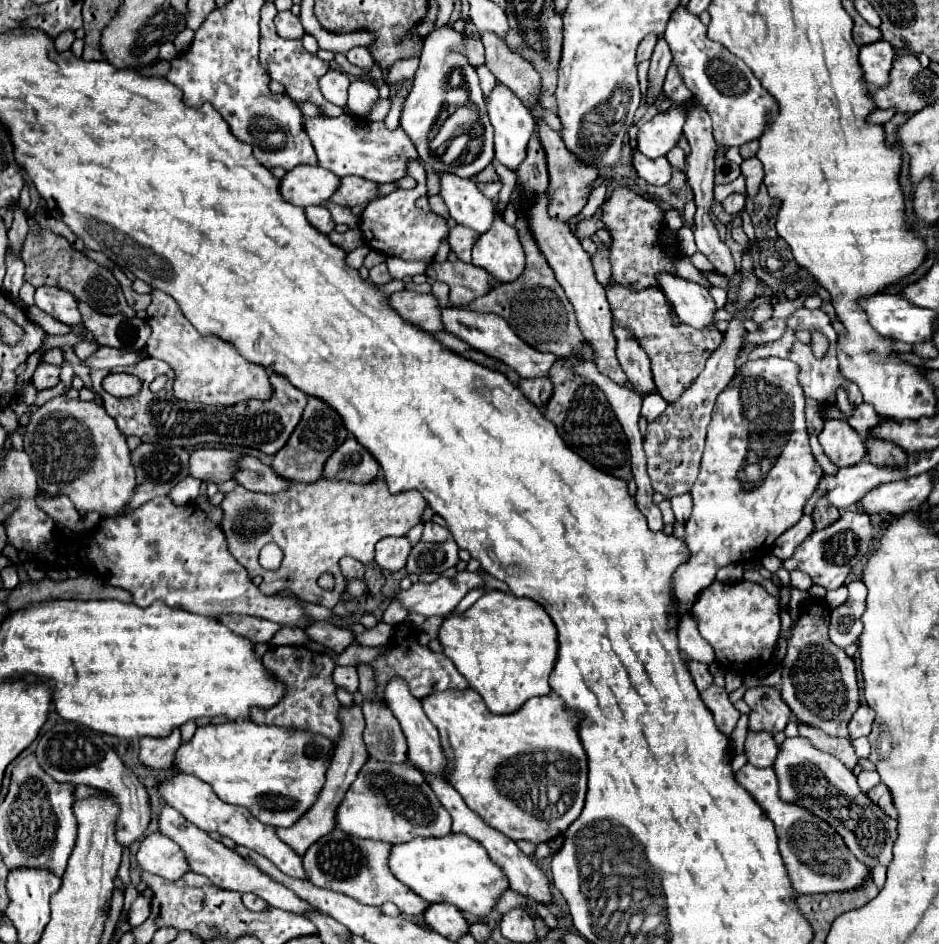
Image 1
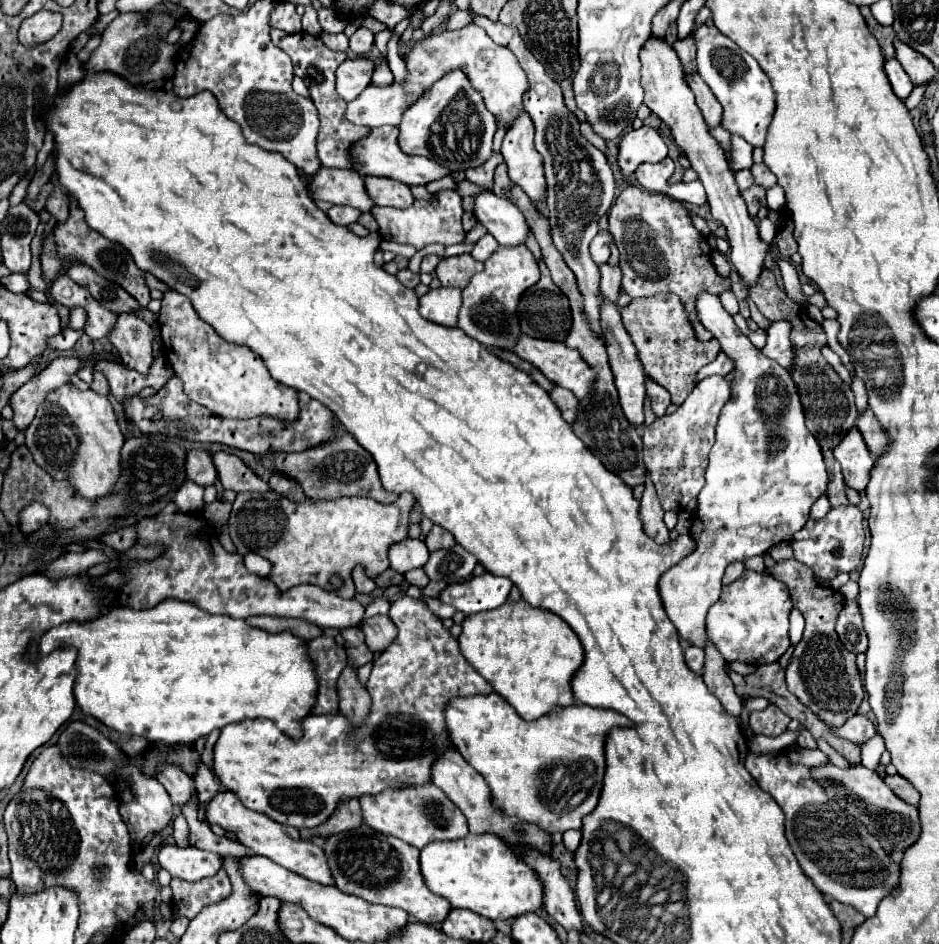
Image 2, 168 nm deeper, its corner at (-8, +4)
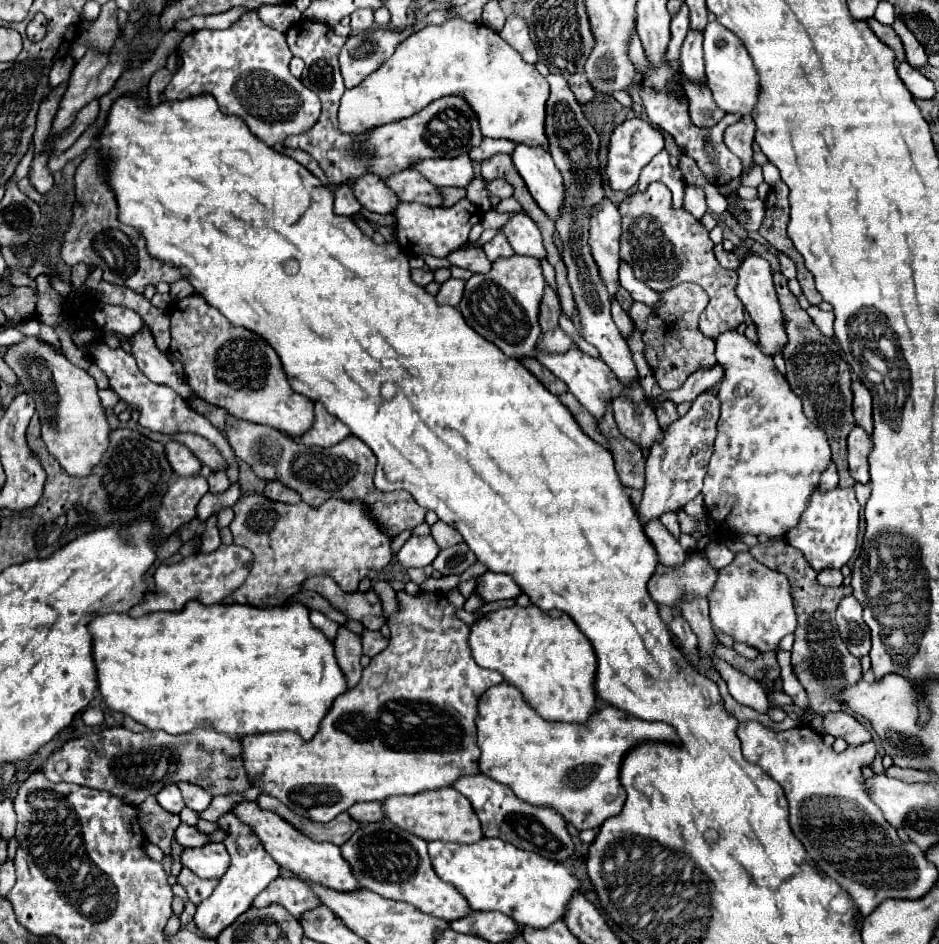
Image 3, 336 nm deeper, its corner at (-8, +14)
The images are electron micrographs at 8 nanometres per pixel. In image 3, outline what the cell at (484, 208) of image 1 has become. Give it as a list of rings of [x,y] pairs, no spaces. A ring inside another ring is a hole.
[[[511,214],[509,222],[503,226],[503,234],[509,238],[509,244],[515,250],[515,254],[533,256],[537,260],[547,258],[541,230],[527,214]]]

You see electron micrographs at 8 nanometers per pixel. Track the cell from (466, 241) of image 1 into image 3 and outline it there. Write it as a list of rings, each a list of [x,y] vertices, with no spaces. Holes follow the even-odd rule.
[[[497,234],[491,242],[483,244],[483,250],[485,250],[489,262],[495,262],[495,260],[499,260],[499,258],[507,258],[507,256],[513,256],[513,254],[515,254],[513,248],[509,246],[505,234]]]

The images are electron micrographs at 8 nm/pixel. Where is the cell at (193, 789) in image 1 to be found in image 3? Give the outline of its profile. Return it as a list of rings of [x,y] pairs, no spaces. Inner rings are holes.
[[[257,802],[237,804],[237,808],[233,812],[245,824],[249,824],[253,828],[253,832],[259,836],[259,840],[263,842],[263,846],[271,854],[271,858],[281,868],[287,868],[289,872],[293,872],[301,880],[307,880],[307,882],[313,882],[313,884],[319,884],[323,888],[331,888],[331,890],[337,890],[337,892],[355,892],[355,890],[363,888],[359,884],[359,880],[353,876],[351,866],[347,864],[347,860],[343,860],[343,856],[339,852],[339,846],[335,846],[331,842],[315,842],[315,840],[307,838],[305,834],[295,830],[291,824],[287,824],[277,814],[273,814],[269,810],[261,810],[257,806]]]

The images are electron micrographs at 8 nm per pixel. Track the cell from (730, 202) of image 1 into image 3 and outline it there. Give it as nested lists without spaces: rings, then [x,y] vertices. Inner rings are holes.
[[[743,116],[739,122],[735,122],[733,126],[727,128],[723,140],[727,144],[727,148],[739,156],[743,160],[743,166],[749,168],[751,166],[751,146],[753,146],[753,136],[755,136],[755,124],[751,120],[751,116]]]

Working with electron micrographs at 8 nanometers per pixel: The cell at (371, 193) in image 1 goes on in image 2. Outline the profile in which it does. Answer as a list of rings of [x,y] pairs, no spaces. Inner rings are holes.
[[[365,178],[365,190],[369,198],[379,206],[393,206],[393,208],[407,208],[413,202],[411,190],[407,184],[391,180],[391,178]]]

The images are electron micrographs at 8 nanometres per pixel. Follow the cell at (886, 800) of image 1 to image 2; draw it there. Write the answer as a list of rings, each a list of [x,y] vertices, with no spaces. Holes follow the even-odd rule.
[[[895,774],[895,776],[885,776],[883,782],[885,782],[885,784],[893,790],[893,794],[899,796],[903,802],[913,804],[913,806],[919,804],[919,792],[917,792],[905,778],[901,778],[899,774]]]

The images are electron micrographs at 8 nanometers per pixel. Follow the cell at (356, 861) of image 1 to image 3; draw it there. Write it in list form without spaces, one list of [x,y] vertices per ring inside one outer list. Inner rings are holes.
[[[389,820],[363,824],[363,828],[341,846],[341,854],[351,864],[357,880],[367,890],[377,892],[383,898],[413,904],[417,910],[443,918],[447,922],[471,914],[471,906],[463,894],[435,874],[427,854],[427,842],[415,834],[401,830]]]

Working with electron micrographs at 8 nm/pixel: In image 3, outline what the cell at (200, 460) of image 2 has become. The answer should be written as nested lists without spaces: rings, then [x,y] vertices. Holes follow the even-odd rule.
[[[167,442],[165,444],[165,454],[167,454],[167,460],[169,460],[175,474],[179,474],[179,476],[199,474],[201,462],[191,452],[187,452],[187,448],[183,448],[183,444]]]

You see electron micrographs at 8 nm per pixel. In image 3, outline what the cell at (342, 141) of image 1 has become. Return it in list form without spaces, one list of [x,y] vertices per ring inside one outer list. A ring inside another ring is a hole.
[[[461,154],[457,158],[435,158],[425,160],[423,164],[415,164],[415,170],[421,170],[427,180],[435,186],[455,186],[455,188],[467,188],[467,184],[473,180],[473,162],[467,154]]]

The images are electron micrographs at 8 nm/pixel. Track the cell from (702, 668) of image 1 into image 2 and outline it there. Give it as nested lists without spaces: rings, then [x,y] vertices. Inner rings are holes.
[[[689,646],[685,652],[685,662],[695,674],[703,674],[705,668],[705,652],[697,646]]]

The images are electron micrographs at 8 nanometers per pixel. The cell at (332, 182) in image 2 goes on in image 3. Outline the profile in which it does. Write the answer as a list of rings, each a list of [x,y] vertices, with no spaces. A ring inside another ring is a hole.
[[[361,176],[355,182],[355,196],[359,196],[359,202],[375,214],[393,214],[399,206],[397,194],[377,176]]]

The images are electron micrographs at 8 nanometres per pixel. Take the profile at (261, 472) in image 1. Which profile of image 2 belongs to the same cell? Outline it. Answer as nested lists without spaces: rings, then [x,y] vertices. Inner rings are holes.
[[[215,452],[213,462],[219,470],[219,480],[223,488],[231,488],[235,492],[267,492],[269,484],[261,480],[237,454]]]

